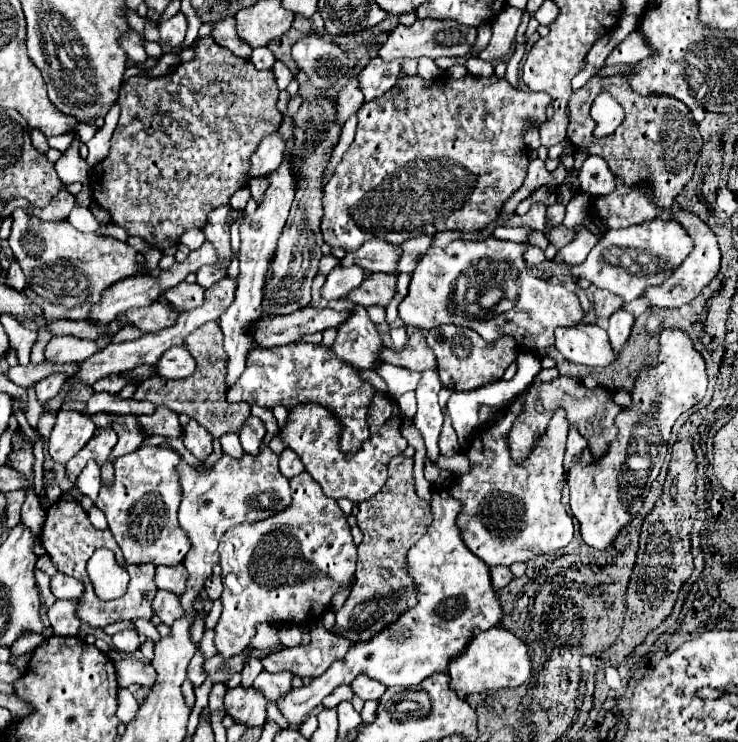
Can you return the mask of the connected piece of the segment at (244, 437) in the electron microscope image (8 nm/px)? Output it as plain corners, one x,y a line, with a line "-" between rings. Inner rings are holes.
251,416
239,430
241,446
247,454
257,454
259,448
263,446
263,436
265,436
265,426
257,416

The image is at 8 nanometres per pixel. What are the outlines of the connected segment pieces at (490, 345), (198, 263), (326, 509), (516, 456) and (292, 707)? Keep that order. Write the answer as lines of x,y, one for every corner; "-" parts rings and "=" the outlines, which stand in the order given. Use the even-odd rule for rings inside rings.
441,326
437,330
429,330
427,344
435,352
439,378
449,390
475,390
489,382
497,382
517,358
517,342
513,342
511,336
485,342
475,330
463,326
=
205,242
199,250
193,250
189,256
187,256
187,262
175,262
171,268
167,270
161,270
159,274
137,274
137,276
129,276
129,278
123,278
119,282
115,282
113,286
109,286
103,296
101,296
101,302
95,304
87,316
87,320
93,324
93,326
105,326
109,322
113,322
121,312
129,310
129,308
139,308
139,306
149,306
153,300
157,300
167,288
179,284
185,280
187,274
195,274
201,266
205,264
213,264
215,262
215,250
209,242
=
301,472
291,478
291,504
279,514
245,524
235,526
221,538
219,554
223,564
223,614
215,626
215,648
223,658
231,658
243,652
251,638
255,636
257,624
299,624
311,622
311,612
315,620
319,620
327,608
331,608
331,600
337,592
343,592
351,582
357,566
357,546
353,544
349,524
345,514
337,506
337,500
323,494
321,486
313,480
309,472
=
559,376
551,382
531,386
531,390
527,394
527,400
525,400
525,410
523,410
521,418
517,418
517,422
513,424
513,430
509,432
509,446
511,446
513,460
519,460
519,462
525,460
525,454
529,454
529,450
537,444
537,438
541,434
545,434
549,418
553,416
553,410
557,406
565,408
569,424
575,424
579,428
581,436
585,436
589,446
595,450
593,454
595,456
605,454
607,444
617,436
617,428
615,428
613,420
621,412
621,408
611,400
611,394
609,394
607,388
599,386
595,390
589,390
575,378
=
435,490
431,496
431,506
435,516
433,524
425,536
421,536
417,546
409,550
409,566
415,574
419,604
413,610
407,610
397,624
377,634
369,642
357,642
343,660
333,662
333,666
319,678
313,678
309,686
291,688
287,694
283,694
277,700
277,708
289,720
289,726
301,726
325,696
329,696
337,686
349,684
361,672
379,680
387,688
417,686
429,678
429,674
447,672
449,660
463,652
475,628
489,630
499,624
501,606
491,586
489,566
467,550
455,524
461,504
445,490

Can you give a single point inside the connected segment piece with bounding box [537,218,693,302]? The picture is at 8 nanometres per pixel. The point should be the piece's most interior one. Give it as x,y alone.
626,261

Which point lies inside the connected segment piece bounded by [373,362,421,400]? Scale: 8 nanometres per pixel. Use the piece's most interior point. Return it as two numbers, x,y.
400,380

